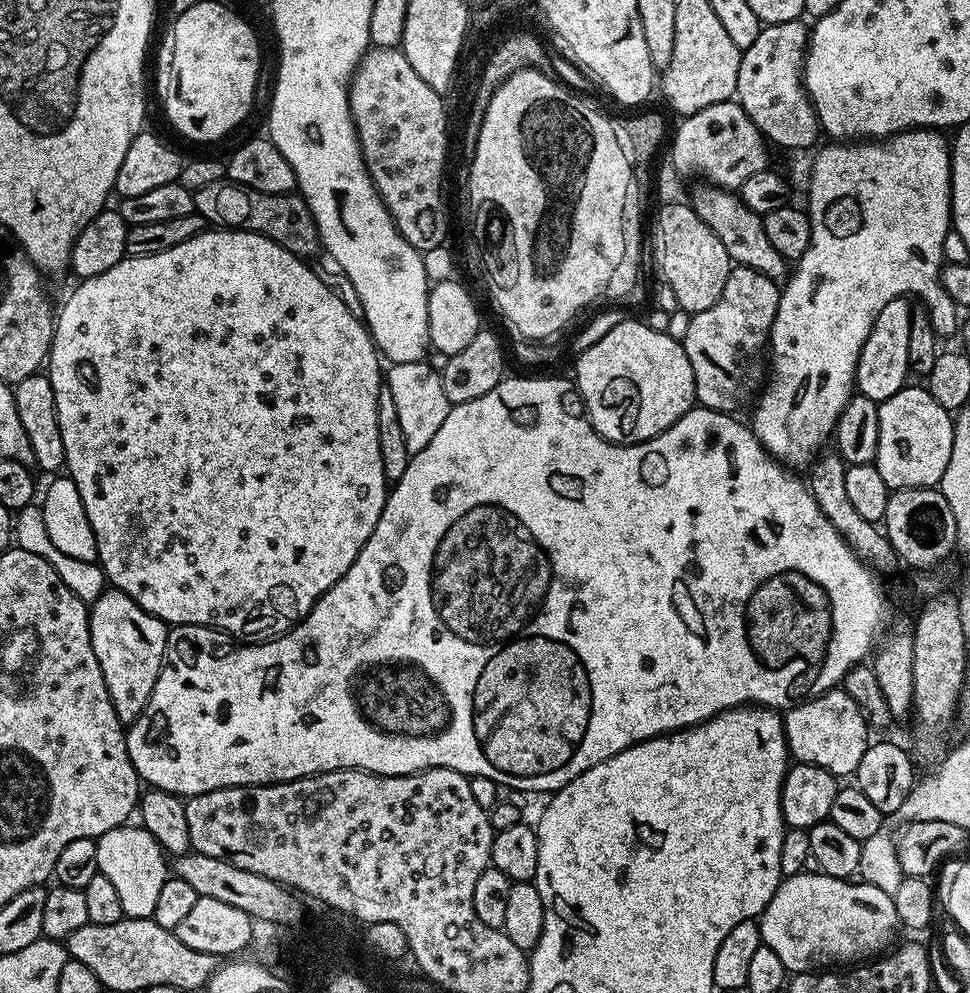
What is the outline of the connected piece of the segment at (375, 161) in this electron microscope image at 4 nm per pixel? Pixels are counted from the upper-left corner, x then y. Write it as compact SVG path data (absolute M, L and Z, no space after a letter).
M369 47L360 59L360 67L348 89L352 121L356 137L360 139L366 170L402 238L406 238L406 242L421 254L448 240L448 212L440 193L444 184L444 163L448 160L448 116L444 113L444 99L441 93L418 78L414 66L406 62L400 48Z

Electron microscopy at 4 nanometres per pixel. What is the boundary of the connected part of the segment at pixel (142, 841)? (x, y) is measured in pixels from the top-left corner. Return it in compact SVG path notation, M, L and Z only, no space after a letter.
M125 826L106 830L96 840L100 873L110 878L118 899L122 902L125 917L130 920L147 920L154 914L158 893L170 875L170 864L158 841L143 826Z

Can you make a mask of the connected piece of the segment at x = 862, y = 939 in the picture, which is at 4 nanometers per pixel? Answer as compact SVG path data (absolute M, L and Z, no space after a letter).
M805 870L785 877L759 917L760 939L781 959L790 974L811 972L869 961L889 949L888 945L900 923L893 896L876 886L858 880L842 880L816 870Z

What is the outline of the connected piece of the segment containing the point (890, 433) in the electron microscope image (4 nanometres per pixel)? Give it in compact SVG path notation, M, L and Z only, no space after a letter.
M905 386L898 394L879 401L878 450L874 463L890 490L937 487L954 443L953 413L938 406L927 387L912 387Z

